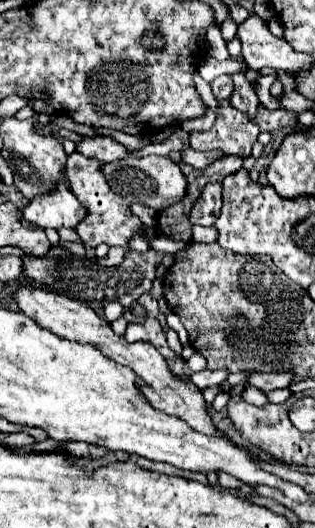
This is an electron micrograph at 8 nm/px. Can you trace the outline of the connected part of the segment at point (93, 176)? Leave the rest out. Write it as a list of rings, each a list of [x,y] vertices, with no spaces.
[[[73,151],[69,155],[69,159],[67,159],[69,187],[71,187],[73,195],[79,199],[79,203],[83,207],[91,209],[91,213],[87,215],[87,221],[81,221],[77,225],[77,233],[83,239],[83,243],[91,245],[91,247],[97,247],[99,243],[107,243],[109,247],[111,245],[119,245],[119,247],[127,249],[129,239],[133,235],[137,235],[137,233],[143,233],[145,225],[141,223],[141,219],[135,213],[131,213],[129,205],[111,191],[111,187],[109,187],[109,183],[107,183],[107,179],[105,179],[101,169],[103,169],[103,163],[99,159],[83,157],[77,151]]]

